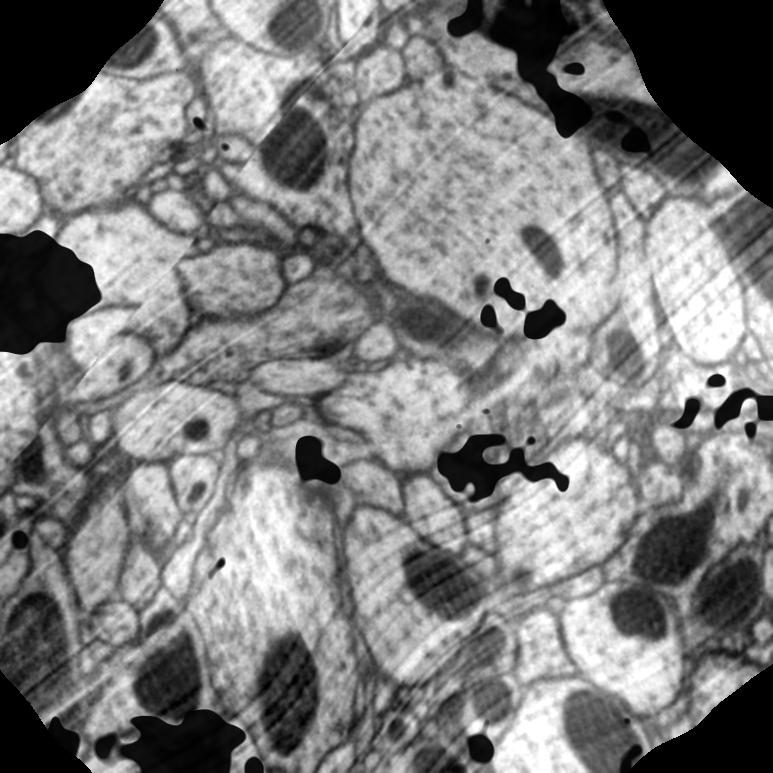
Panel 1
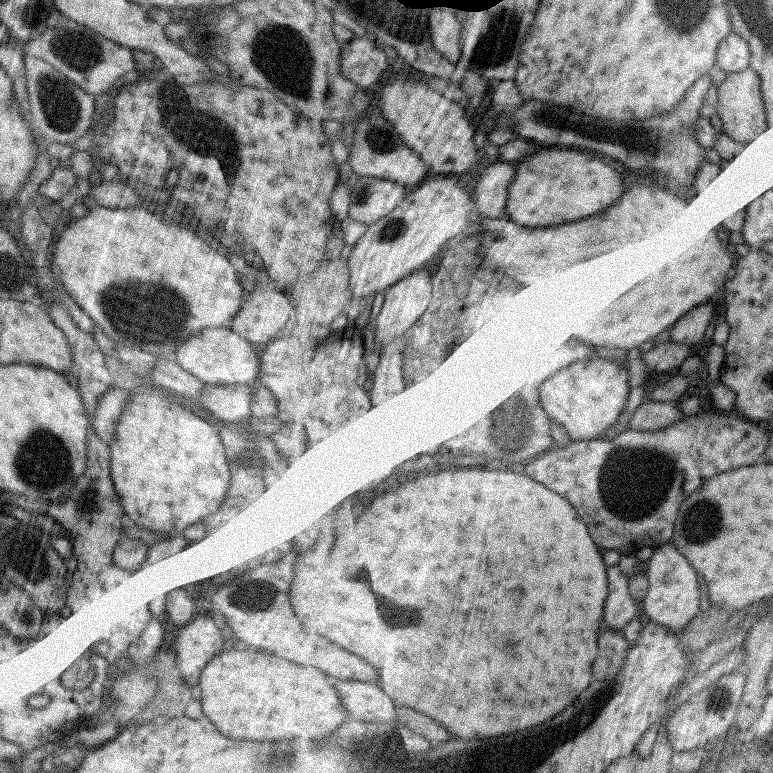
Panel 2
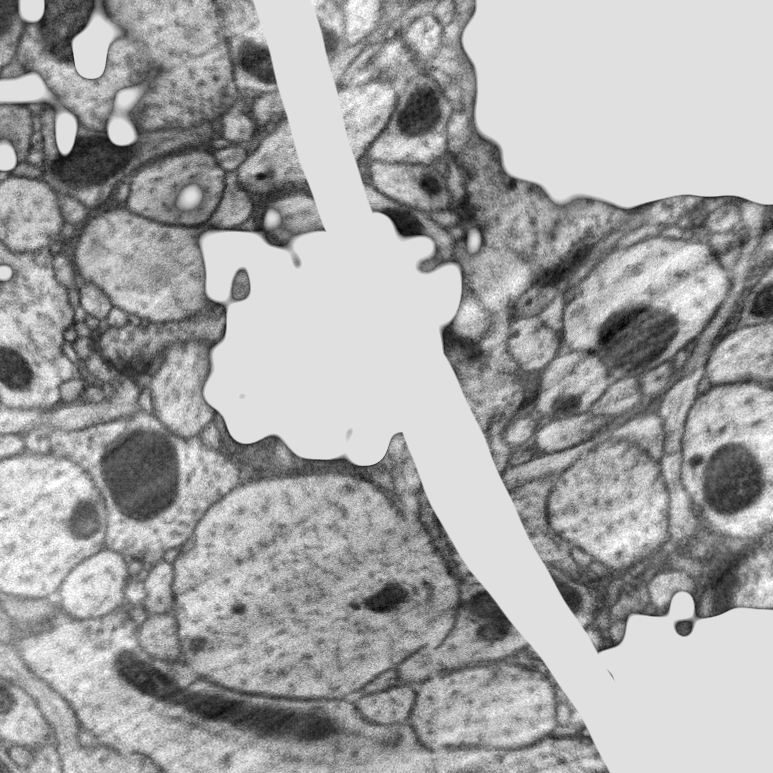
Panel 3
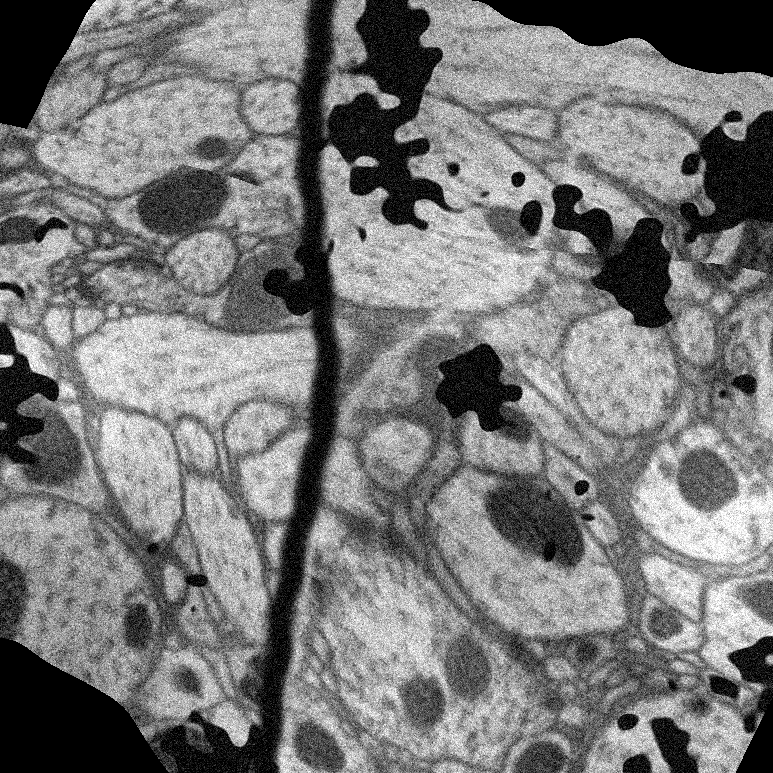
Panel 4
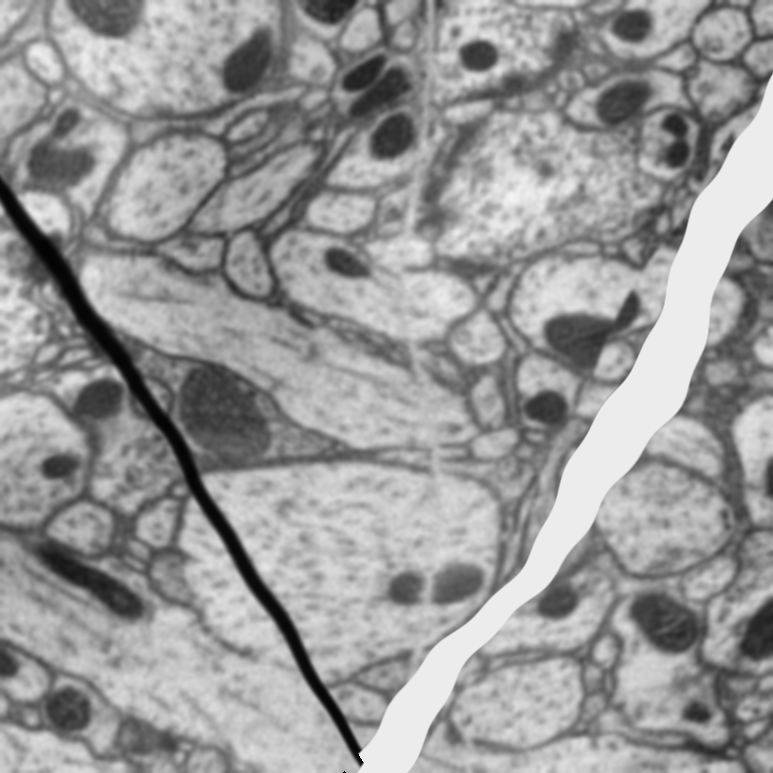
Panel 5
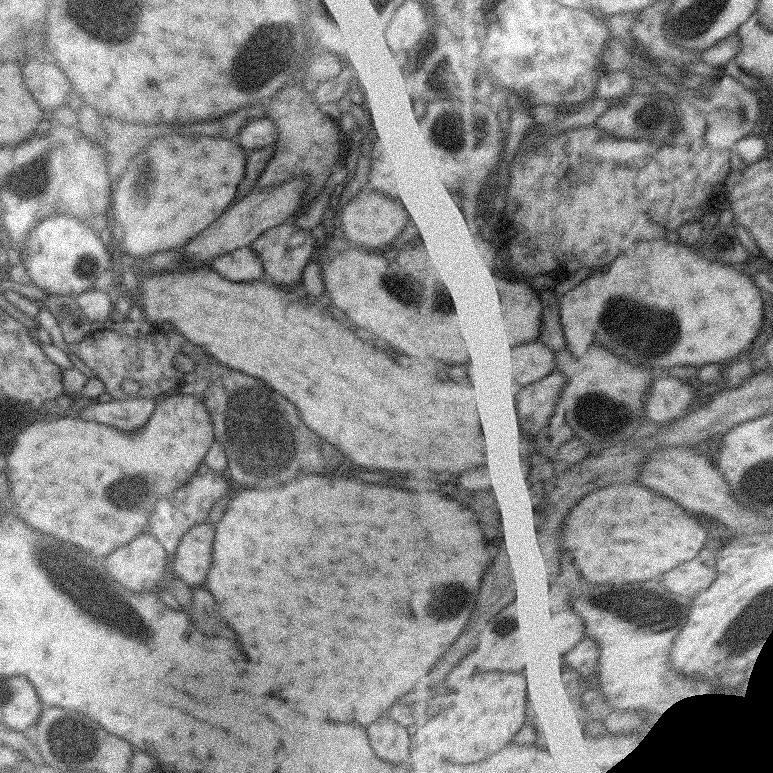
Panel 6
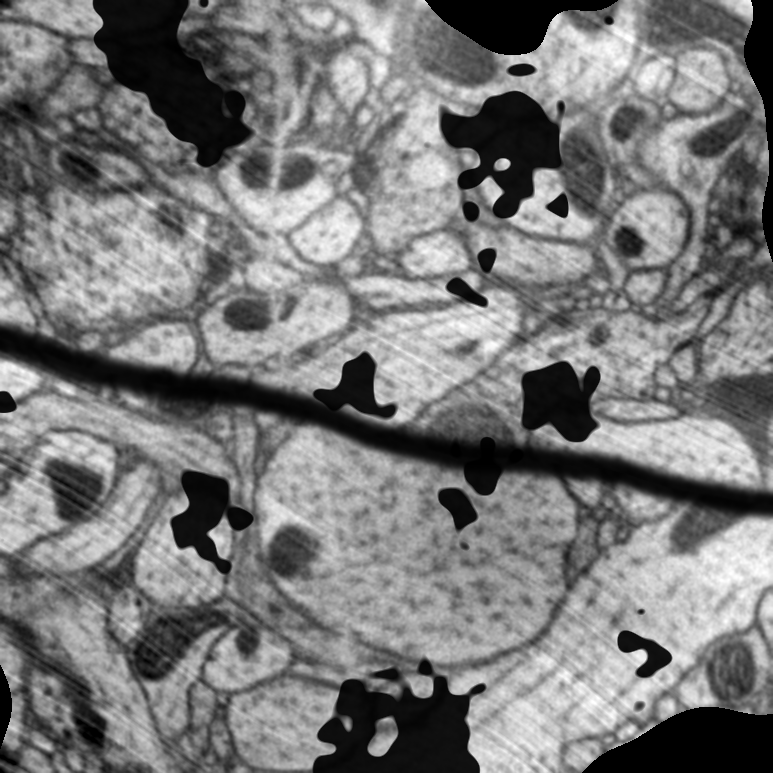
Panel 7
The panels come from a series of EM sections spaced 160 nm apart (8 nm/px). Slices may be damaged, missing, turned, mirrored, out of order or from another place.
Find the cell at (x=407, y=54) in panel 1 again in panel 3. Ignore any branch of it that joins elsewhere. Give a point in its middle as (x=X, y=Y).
(x=158, y=632)

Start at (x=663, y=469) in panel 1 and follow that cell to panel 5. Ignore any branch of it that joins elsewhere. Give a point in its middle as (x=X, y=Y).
(x=705, y=582)

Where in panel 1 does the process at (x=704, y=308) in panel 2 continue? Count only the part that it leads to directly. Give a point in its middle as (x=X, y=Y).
(x=175, y=210)

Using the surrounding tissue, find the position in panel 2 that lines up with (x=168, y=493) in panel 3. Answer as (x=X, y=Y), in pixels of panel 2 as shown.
(x=607, y=493)

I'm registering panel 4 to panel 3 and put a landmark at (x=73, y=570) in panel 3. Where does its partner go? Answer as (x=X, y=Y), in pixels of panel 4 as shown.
(x=234, y=106)

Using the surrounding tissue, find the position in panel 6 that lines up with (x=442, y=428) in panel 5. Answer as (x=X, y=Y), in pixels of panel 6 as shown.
(x=432, y=448)

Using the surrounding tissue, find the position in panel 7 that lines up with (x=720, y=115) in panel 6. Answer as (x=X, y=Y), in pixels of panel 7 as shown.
(x=13, y=205)

